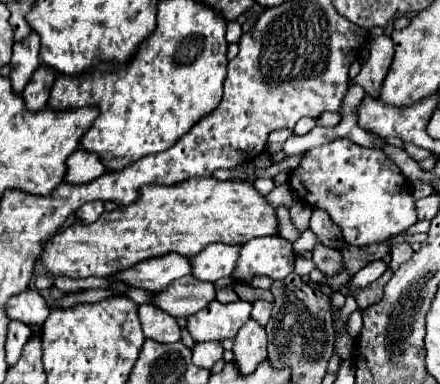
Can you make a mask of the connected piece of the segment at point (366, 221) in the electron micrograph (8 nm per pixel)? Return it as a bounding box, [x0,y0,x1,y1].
[290,138,416,246]

